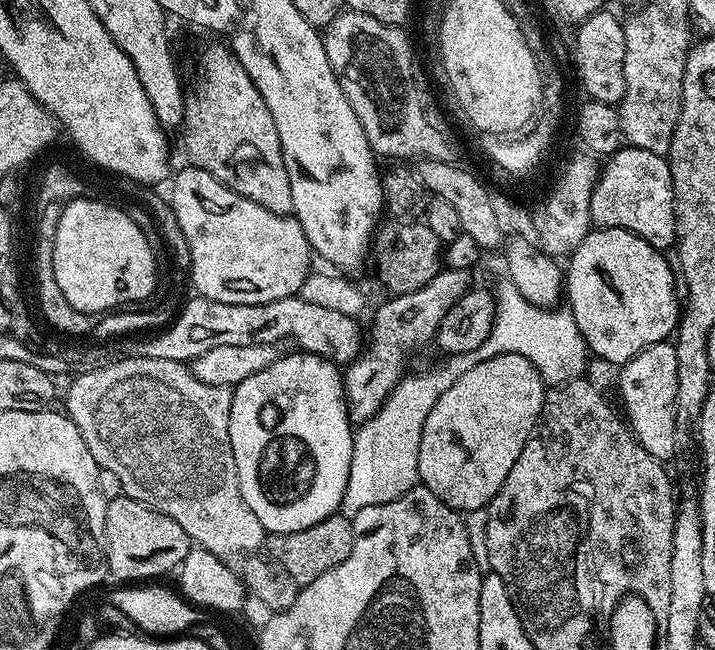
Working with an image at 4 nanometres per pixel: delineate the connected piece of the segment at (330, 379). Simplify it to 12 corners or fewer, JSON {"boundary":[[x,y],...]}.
{"boundary":[[292,350],[236,385],[230,446],[265,533],[340,512],[341,369]]}

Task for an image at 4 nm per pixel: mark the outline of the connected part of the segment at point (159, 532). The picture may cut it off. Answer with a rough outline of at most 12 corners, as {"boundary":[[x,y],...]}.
{"boundary":[[121,494],[108,501],[104,552],[116,582],[175,573],[186,530]]}

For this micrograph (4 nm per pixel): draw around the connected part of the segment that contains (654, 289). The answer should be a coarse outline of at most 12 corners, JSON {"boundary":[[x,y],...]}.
{"boundary":[[593,227],[567,307],[593,357],[622,366],[675,333],[661,249]]}

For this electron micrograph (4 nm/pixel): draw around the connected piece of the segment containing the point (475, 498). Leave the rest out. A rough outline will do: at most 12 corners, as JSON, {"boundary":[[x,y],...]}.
{"boundary":[[498,354],[434,402],[419,483],[487,509],[540,420],[544,379]]}

